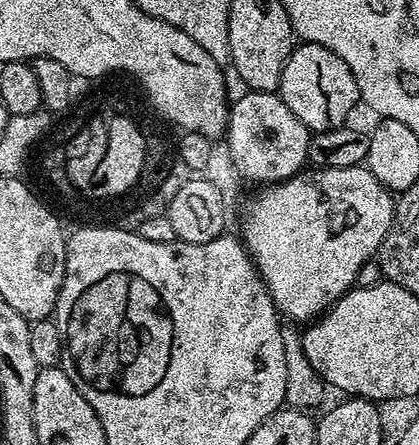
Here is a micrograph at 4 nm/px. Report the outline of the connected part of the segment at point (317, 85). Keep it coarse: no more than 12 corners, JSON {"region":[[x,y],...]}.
{"region":[[304,41],[279,98],[311,133],[341,129],[357,79],[329,47]]}

